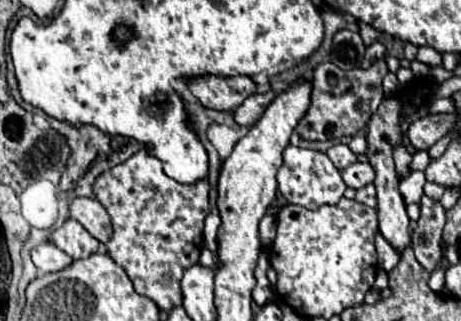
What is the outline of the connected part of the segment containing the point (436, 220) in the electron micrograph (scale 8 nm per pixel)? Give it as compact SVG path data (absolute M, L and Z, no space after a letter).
M423 195L419 201L421 207L421 227L417 227L411 235L411 247L415 251L417 261L433 273L443 261L441 247L441 231L445 225L445 209L439 201Z

